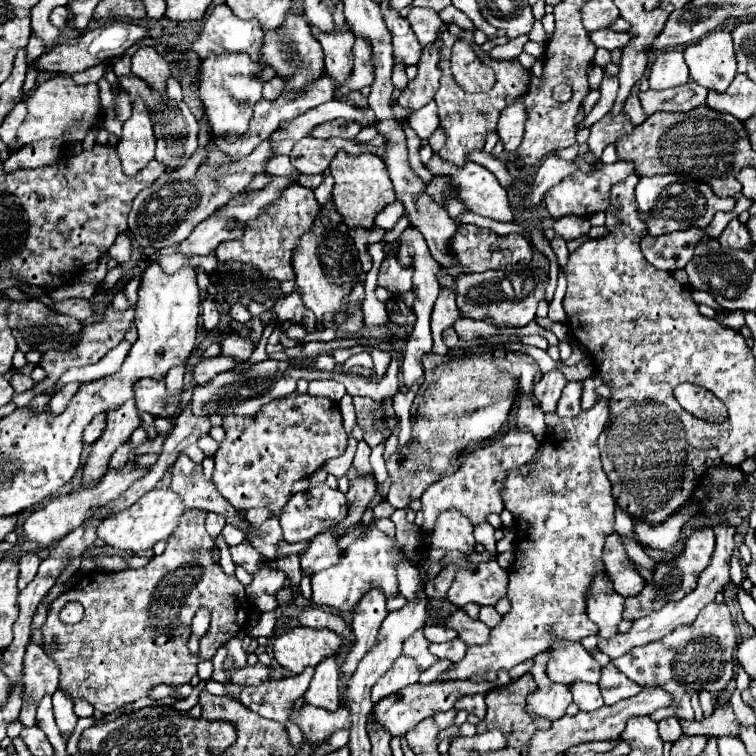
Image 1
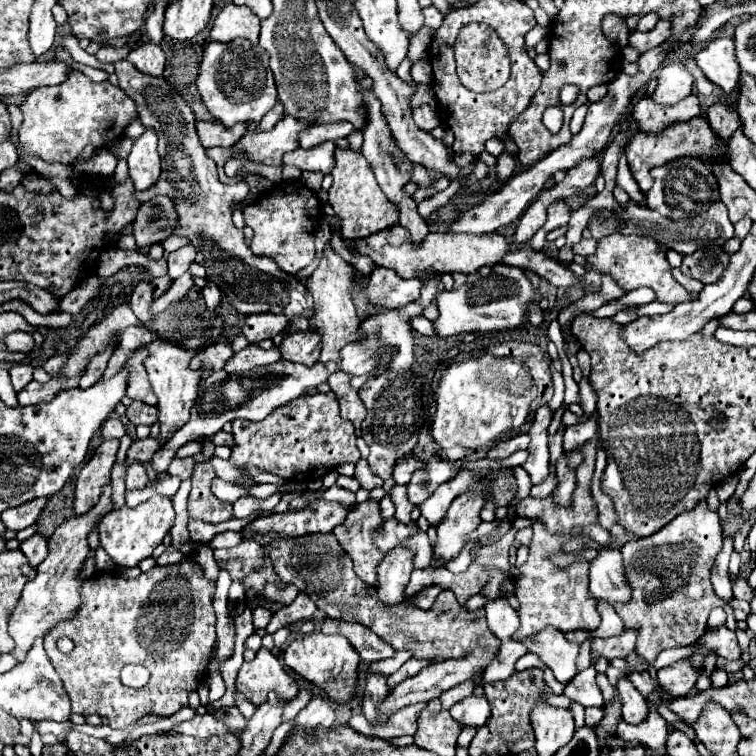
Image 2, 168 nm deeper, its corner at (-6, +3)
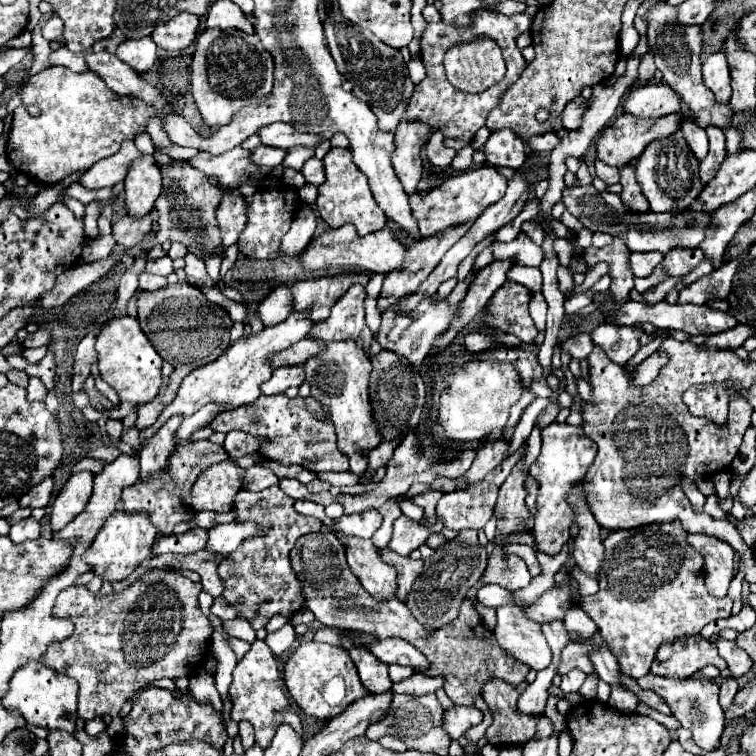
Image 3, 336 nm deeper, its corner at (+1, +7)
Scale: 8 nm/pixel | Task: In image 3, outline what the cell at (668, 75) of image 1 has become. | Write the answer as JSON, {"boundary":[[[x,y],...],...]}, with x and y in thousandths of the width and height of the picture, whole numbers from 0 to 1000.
{"boundary":[[[860,110],[849,112],[828,123],[825,147],[844,155],[876,155],[902,144],[902,134],[897,120],[892,120],[884,110]]]}

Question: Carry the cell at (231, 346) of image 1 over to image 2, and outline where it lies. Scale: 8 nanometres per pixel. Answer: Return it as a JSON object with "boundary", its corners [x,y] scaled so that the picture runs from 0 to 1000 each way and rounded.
{"boundary":[[[340,414],[340,417],[329,417],[324,422],[324,430],[321,430],[319,438],[332,454],[340,454],[340,451],[348,451],[348,448],[361,448],[380,430],[382,430],[382,422],[374,419],[374,417]]]}

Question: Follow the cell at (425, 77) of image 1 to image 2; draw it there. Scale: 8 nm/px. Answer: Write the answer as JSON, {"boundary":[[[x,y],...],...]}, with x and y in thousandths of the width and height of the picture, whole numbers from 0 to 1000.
{"boundary":[[[554,139],[554,142],[549,142],[549,144],[546,144],[546,157],[549,157],[549,165],[552,165],[557,173],[562,173],[562,176],[567,176],[567,173],[573,173],[575,168],[583,165],[583,157],[581,157],[578,147],[573,147],[567,139]]]}

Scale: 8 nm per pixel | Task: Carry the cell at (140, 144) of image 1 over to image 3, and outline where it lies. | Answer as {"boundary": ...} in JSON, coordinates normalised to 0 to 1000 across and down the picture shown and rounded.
{"boundary":[[[188,202],[169,224],[167,245],[167,274],[175,287],[188,287],[204,276],[204,266],[214,255],[212,224],[201,205]]]}

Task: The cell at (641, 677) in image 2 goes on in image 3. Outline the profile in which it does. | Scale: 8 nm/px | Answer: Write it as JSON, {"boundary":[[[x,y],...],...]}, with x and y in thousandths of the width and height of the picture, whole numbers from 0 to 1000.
{"boundary":[[[854,890],[852,896],[841,898],[841,903],[849,911],[860,911],[870,917],[884,935],[889,938],[889,946],[899,954],[902,962],[915,967],[918,983],[931,993],[944,993],[952,983],[952,972],[958,967],[958,943],[950,933],[950,906],[937,898],[915,898],[915,901],[889,901],[878,896],[868,896],[862,890]]]}

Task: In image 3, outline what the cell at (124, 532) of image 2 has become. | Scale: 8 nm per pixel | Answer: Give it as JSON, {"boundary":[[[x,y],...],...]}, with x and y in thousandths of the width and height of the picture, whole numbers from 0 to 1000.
{"boundary":[[[151,676],[138,694],[132,697],[124,718],[119,721],[116,731],[111,731],[111,742],[122,747],[127,758],[135,761],[140,769],[159,769],[169,763],[180,747],[201,734],[201,721],[206,716],[206,694],[198,689],[196,676]]]}

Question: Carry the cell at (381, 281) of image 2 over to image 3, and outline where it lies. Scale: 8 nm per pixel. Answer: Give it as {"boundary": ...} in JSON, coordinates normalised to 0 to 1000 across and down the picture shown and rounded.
{"boundary":[[[466,377],[439,406],[437,419],[423,427],[423,448],[444,448],[444,446],[468,446],[474,448],[479,435],[484,433],[481,422],[481,398],[484,398],[484,380]]]}

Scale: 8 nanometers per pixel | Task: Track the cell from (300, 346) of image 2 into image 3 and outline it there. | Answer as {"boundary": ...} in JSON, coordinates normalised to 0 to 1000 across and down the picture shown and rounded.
{"boundary":[[[389,483],[389,485],[370,485],[365,491],[360,491],[357,504],[352,504],[344,515],[349,522],[365,522],[365,520],[376,520],[381,512],[392,509],[397,512],[402,504],[402,483]]]}

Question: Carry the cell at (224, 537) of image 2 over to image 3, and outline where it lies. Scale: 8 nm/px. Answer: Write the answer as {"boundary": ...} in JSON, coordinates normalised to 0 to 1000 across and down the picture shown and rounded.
{"boundary":[[[259,697],[259,700],[246,702],[243,708],[214,710],[204,721],[201,731],[204,734],[214,734],[214,731],[238,731],[238,734],[246,734],[246,731],[257,731],[257,729],[270,726],[272,718],[275,718],[275,700]]]}

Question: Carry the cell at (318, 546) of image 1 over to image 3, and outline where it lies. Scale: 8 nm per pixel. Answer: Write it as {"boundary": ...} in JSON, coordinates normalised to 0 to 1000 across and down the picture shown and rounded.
{"boundary":[[[460,708],[458,737],[466,758],[471,758],[487,784],[495,784],[497,792],[521,792],[524,753],[505,739],[503,726],[489,713]]]}

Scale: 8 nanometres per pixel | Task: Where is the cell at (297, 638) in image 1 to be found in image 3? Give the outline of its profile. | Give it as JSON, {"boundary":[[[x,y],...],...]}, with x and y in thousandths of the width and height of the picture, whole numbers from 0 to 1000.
{"boundary":[[[399,848],[397,856],[386,861],[376,877],[376,898],[394,935],[421,951],[439,951],[450,946],[466,927],[487,919],[460,861],[423,848]]]}

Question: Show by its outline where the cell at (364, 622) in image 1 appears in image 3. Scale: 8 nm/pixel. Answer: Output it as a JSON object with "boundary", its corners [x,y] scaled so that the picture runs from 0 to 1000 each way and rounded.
{"boundary":[[[532,681],[529,687],[521,689],[521,705],[519,705],[519,716],[513,718],[513,726],[537,737],[548,726],[561,721],[566,708],[569,708],[566,697],[550,689],[542,689],[537,681]]]}

